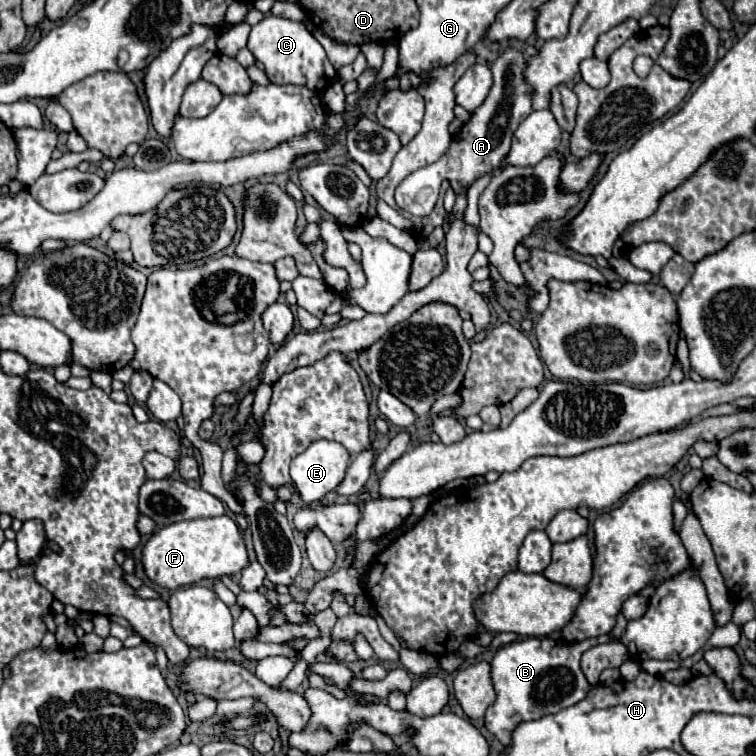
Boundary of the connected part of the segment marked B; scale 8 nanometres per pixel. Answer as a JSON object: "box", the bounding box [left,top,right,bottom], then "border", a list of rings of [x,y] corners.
{"box":[484,634,612,746],"border":[[[604,634],[568,644],[564,640],[554,640],[546,636],[546,638],[524,638],[502,646],[490,662],[496,700],[492,706],[488,706],[484,716],[488,732],[494,734],[502,742],[502,746],[510,746],[512,744],[510,736],[514,734],[516,726],[520,726],[524,720],[528,722],[528,720],[538,720],[544,714],[558,714],[560,710],[584,700],[590,694],[592,684],[580,670],[580,656],[592,646],[606,644],[610,640],[612,636]]]}

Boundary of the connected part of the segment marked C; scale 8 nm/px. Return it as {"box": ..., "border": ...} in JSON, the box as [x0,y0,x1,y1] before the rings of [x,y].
{"box":[248,14,336,92],"border":[[[272,14],[266,16],[260,24],[252,28],[248,50],[256,56],[256,60],[264,64],[264,72],[268,74],[272,84],[278,84],[278,86],[294,84],[294,86],[304,86],[308,90],[320,92],[320,90],[326,90],[336,78],[336,70],[328,62],[324,48],[306,30],[302,22],[292,22]]]}

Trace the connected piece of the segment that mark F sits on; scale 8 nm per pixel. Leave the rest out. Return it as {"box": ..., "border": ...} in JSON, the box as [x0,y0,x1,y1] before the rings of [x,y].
{"box":[142,516,250,588],"border":[[[230,516],[192,518],[156,530],[142,550],[146,576],[162,588],[180,588],[202,578],[220,578],[242,572],[250,560],[244,536]]]}

